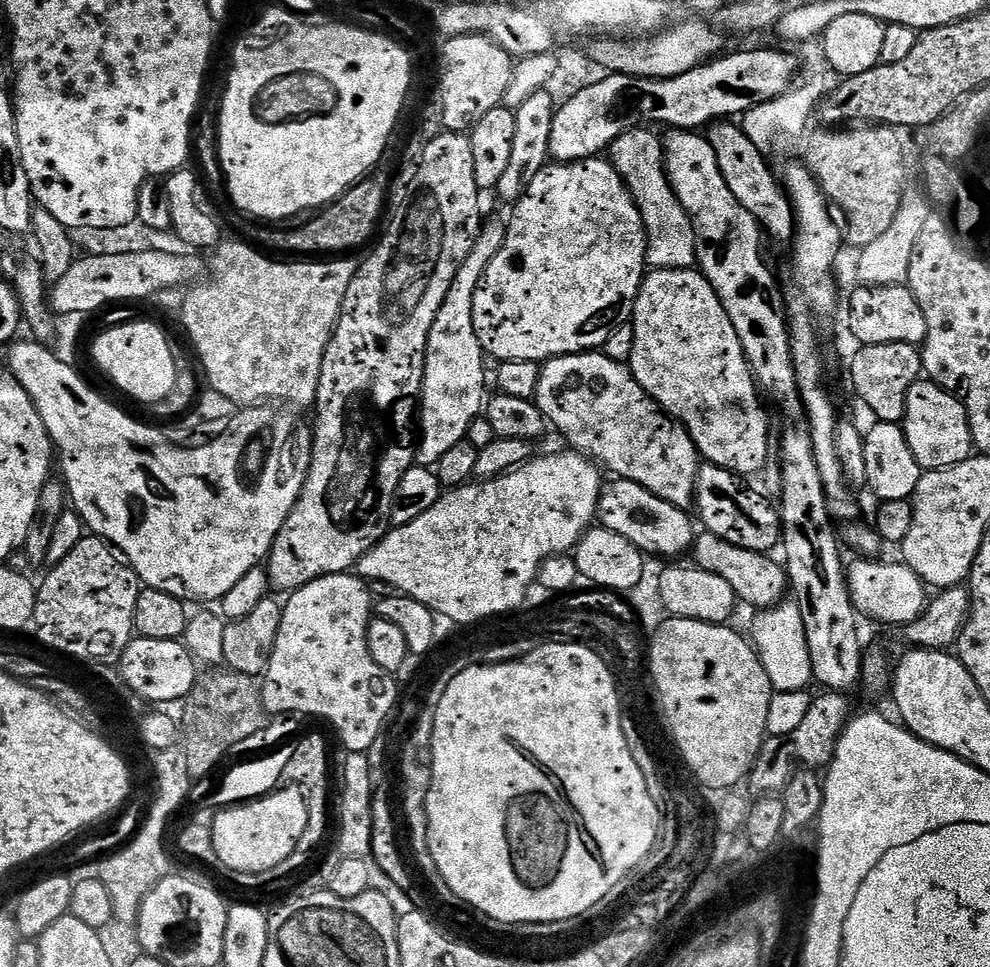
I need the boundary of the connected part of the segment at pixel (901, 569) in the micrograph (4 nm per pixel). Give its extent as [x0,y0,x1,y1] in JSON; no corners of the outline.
[846,558,929,624]

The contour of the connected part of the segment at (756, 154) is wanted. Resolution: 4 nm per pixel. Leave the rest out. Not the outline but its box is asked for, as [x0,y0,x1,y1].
[706,122,797,241]

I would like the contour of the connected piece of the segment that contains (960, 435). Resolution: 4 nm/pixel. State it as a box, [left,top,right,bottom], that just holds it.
[902,378,974,470]

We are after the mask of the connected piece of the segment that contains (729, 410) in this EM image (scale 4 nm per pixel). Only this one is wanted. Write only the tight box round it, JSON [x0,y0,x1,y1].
[630,268,770,478]

